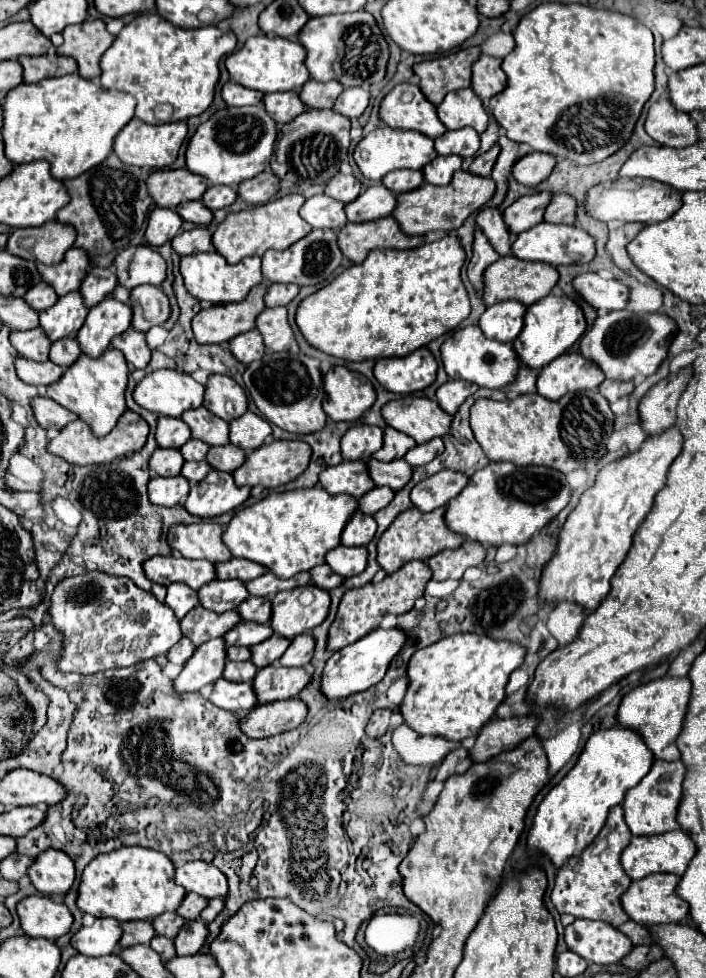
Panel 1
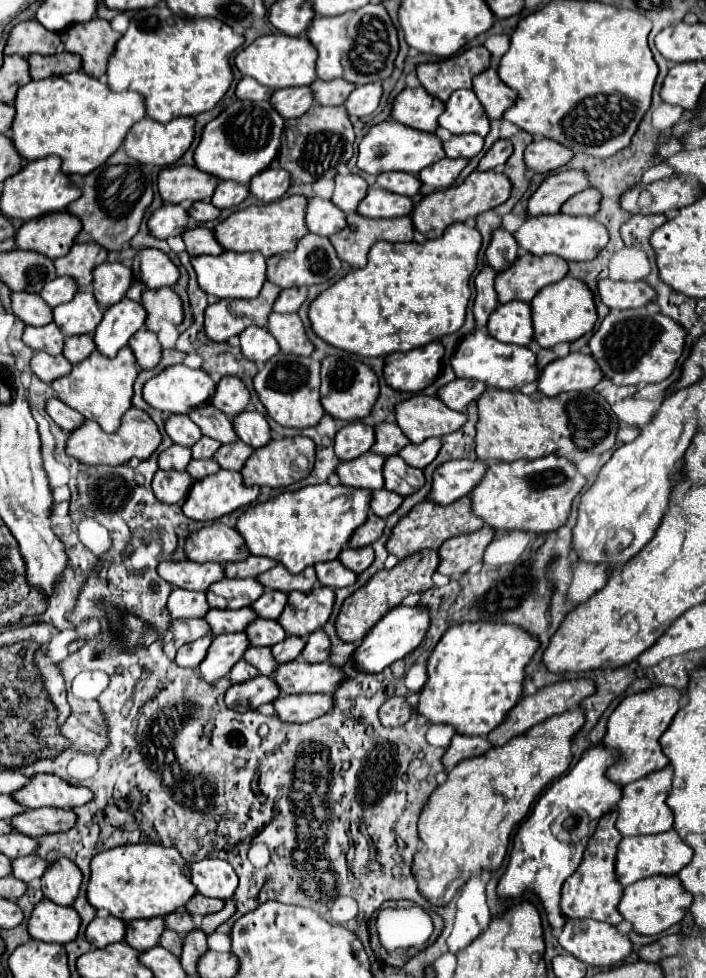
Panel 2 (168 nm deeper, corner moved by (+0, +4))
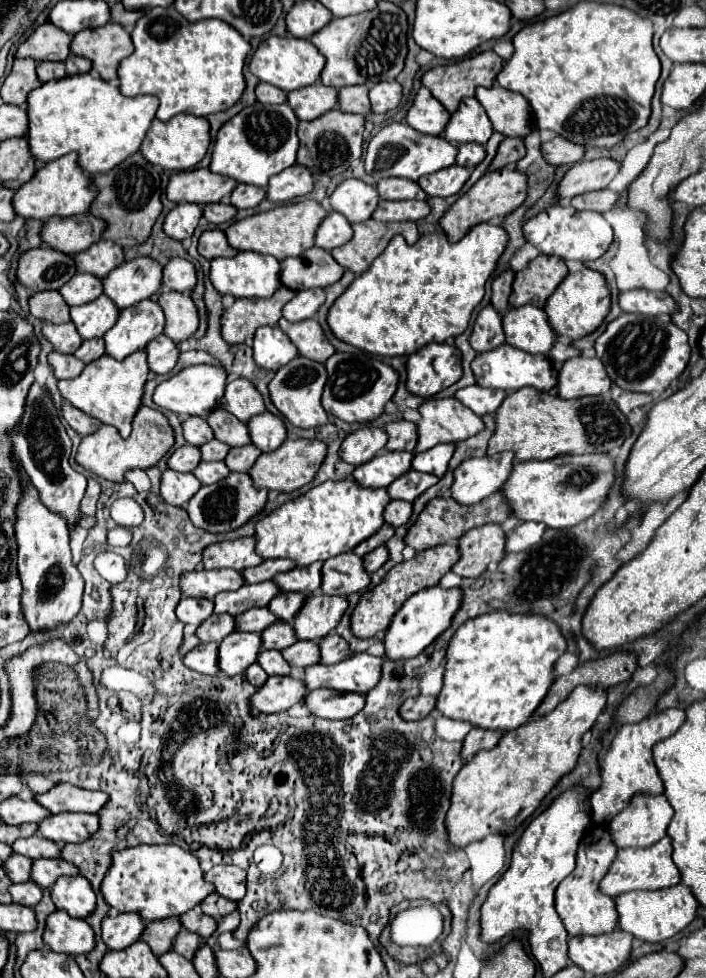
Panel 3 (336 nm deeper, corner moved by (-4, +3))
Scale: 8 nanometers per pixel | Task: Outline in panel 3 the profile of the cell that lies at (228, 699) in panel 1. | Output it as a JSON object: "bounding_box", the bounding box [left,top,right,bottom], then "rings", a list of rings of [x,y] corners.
{"bounding_box":[250,676,306,712],"rings":[[[270,676],[262,688],[256,690],[254,696],[250,696],[250,708],[258,712],[284,712],[290,706],[302,702],[306,696],[306,688],[300,680],[294,680],[290,676]]]}

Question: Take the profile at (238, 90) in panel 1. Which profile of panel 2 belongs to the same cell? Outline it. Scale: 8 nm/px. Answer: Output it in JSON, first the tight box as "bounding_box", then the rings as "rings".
{"bounding_box":[236,77,274,101],"rings":[[[244,77],[240,79],[240,83],[236,85],[236,97],[238,99],[250,99],[250,101],[266,101],[272,97],[274,91],[270,91],[268,87],[262,87],[258,81],[254,81],[252,77]]]}

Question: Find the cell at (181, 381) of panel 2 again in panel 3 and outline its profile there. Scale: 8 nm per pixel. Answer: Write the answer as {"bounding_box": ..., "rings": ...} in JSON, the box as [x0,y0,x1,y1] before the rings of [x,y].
{"bounding_box":[154,366,226,418],"rings":[[[190,366],[180,370],[178,374],[174,374],[172,378],[164,380],[162,384],[156,386],[154,390],[154,402],[160,408],[166,408],[178,416],[202,416],[206,418],[206,414],[210,414],[210,410],[214,410],[222,396],[224,396],[224,386],[226,386],[226,372],[220,366]]]}

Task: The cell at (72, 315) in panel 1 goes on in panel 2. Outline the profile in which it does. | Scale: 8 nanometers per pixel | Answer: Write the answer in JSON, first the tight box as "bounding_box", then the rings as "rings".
{"bounding_box":[54,291,102,335],"rings":[[[78,291],[70,303],[54,307],[54,323],[64,335],[94,333],[102,321],[102,309],[90,291]]]}

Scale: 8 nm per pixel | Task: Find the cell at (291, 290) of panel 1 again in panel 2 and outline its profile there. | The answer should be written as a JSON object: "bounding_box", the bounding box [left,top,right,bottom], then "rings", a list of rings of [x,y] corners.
{"bounding_box":[274,287,308,313],"rings":[[[308,287],[282,289],[278,301],[274,303],[274,311],[276,313],[296,313],[300,305],[306,301],[306,295],[308,295]]]}

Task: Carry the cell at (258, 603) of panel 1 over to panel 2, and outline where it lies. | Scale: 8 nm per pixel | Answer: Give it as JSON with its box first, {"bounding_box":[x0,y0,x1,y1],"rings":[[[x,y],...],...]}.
{"bounding_box":[252,591,288,619],"rings":[[[264,591],[264,595],[258,601],[254,601],[252,609],[258,613],[258,617],[278,619],[282,615],[286,599],[288,595],[282,591]]]}

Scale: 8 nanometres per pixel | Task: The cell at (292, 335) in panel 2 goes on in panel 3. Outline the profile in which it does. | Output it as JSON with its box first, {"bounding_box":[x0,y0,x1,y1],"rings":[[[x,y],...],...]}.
{"bounding_box":[278,318,334,362],"rings":[[[280,318],[278,328],[294,342],[300,356],[306,356],[314,362],[326,362],[326,358],[330,358],[330,354],[334,354],[334,348],[326,340],[316,318],[302,320],[302,322],[288,322],[288,320]]]}

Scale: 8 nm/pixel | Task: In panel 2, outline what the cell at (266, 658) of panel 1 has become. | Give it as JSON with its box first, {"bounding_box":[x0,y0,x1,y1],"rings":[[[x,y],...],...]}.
{"bounding_box":[272,637,306,663],"rings":[[[286,637],[284,641],[272,647],[272,655],[278,663],[290,663],[300,657],[304,645],[306,645],[306,637]]]}

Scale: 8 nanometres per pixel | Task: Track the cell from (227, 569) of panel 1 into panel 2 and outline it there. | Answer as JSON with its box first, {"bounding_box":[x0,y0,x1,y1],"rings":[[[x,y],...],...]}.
{"bounding_box":[226,557,276,579],"rings":[[[248,557],[246,561],[240,563],[228,563],[226,565],[226,577],[236,579],[236,577],[258,577],[260,573],[276,567],[276,563],[268,557]]]}

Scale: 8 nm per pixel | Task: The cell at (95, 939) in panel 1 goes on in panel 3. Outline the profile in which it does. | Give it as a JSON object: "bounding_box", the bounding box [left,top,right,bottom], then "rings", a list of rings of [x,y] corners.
{"bounding_box":[102,912,144,950],"rings":[[[134,912],[106,916],[102,920],[102,940],[110,950],[124,950],[140,938],[142,930],[144,922]]]}

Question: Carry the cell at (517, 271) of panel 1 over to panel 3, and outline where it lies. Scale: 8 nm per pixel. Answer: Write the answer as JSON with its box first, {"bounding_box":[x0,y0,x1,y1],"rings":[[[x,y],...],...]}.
{"bounding_box":[510,256,568,308],"rings":[[[538,256],[524,270],[516,272],[510,306],[518,308],[524,304],[544,306],[546,298],[556,290],[556,286],[566,278],[568,268],[558,256]]]}

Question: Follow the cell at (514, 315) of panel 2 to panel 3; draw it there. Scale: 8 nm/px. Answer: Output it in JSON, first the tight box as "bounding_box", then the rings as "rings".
{"bounding_box":[502,304,556,354],"rings":[[[532,304],[510,308],[502,318],[502,326],[506,342],[530,354],[548,354],[552,342],[556,340],[544,310]]]}

